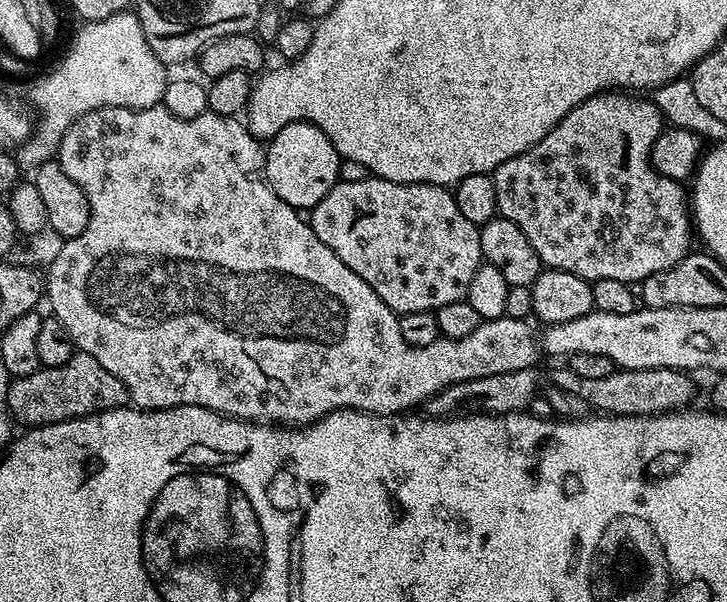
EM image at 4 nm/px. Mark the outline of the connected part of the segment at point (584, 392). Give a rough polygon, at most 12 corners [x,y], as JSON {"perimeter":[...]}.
{"perimeter":[[621,368],[554,384],[589,409],[659,416],[691,405],[693,377],[678,368]]}

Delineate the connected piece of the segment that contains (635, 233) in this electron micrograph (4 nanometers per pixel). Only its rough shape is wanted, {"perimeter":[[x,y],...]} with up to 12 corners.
{"perimeter":[[609,90],[491,173],[545,269],[635,285],[694,244],[651,99]]}

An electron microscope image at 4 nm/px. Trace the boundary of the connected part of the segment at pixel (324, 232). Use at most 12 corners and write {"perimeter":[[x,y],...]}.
{"perimeter":[[341,179],[314,234],[397,314],[465,299],[480,229],[443,184]]}

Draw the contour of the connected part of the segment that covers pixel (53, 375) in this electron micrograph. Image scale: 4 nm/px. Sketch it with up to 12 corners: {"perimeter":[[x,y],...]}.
{"perimeter":[[77,351],[8,385],[24,426],[123,408],[126,386]]}

